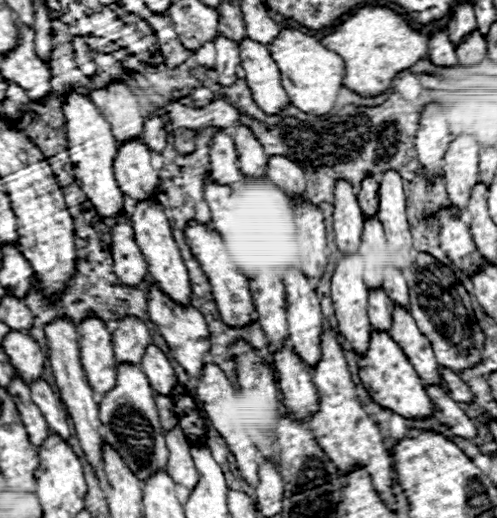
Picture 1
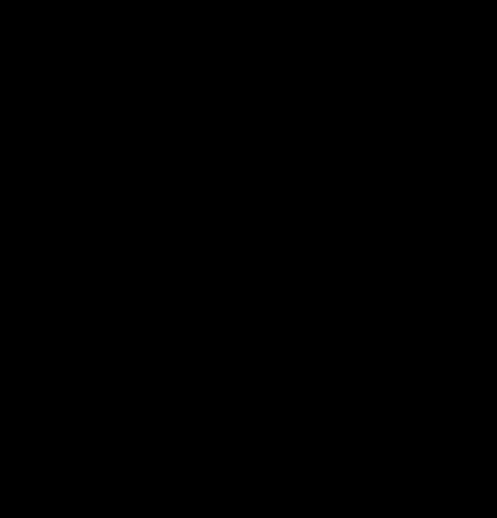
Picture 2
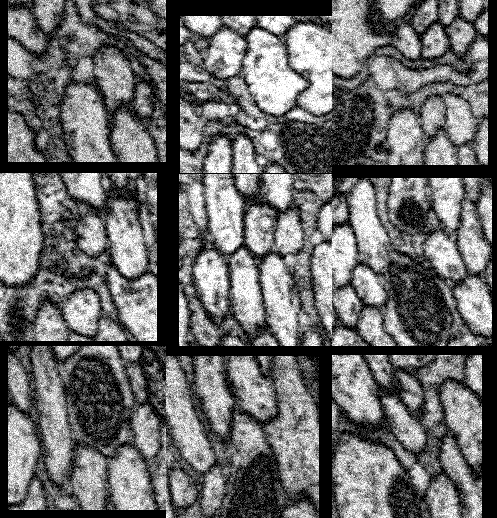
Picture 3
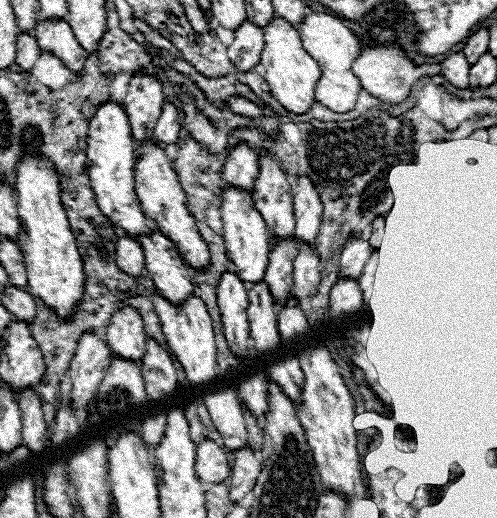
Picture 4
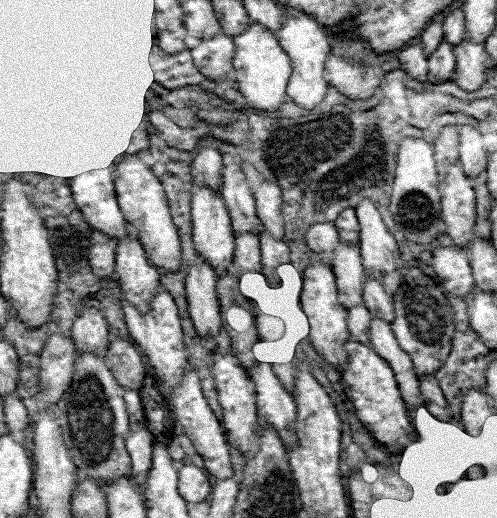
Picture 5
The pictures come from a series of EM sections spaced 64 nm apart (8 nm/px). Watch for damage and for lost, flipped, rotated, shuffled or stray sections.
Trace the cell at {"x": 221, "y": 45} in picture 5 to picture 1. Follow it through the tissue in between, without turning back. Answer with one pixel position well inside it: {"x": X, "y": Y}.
{"x": 228, "y": 58}

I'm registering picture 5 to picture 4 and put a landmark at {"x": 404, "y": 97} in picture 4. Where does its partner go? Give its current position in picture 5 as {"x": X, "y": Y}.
{"x": 369, "y": 86}

